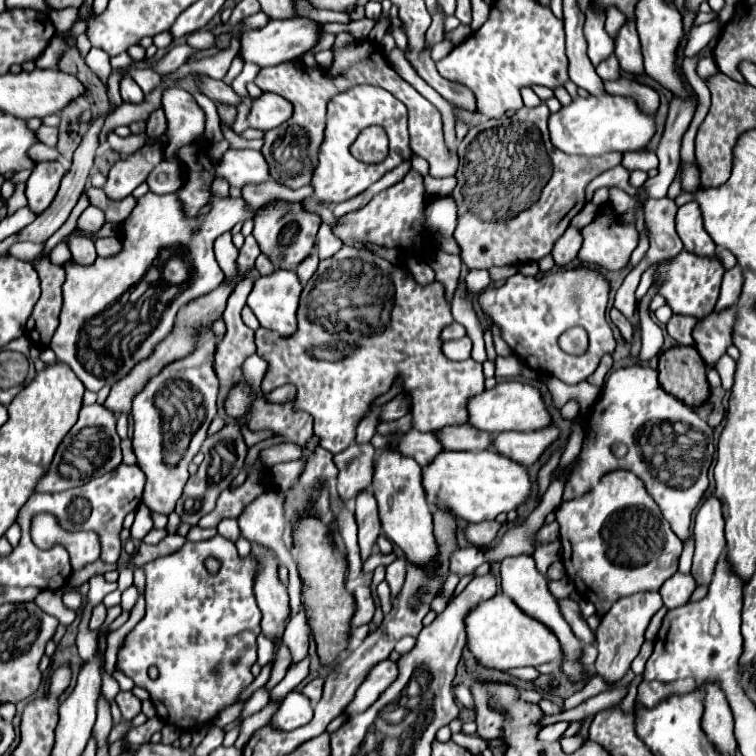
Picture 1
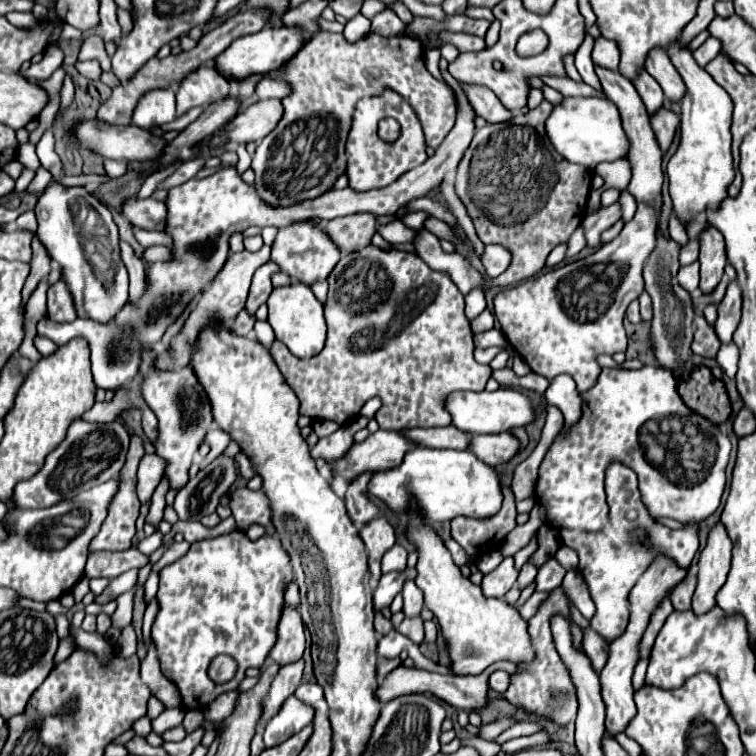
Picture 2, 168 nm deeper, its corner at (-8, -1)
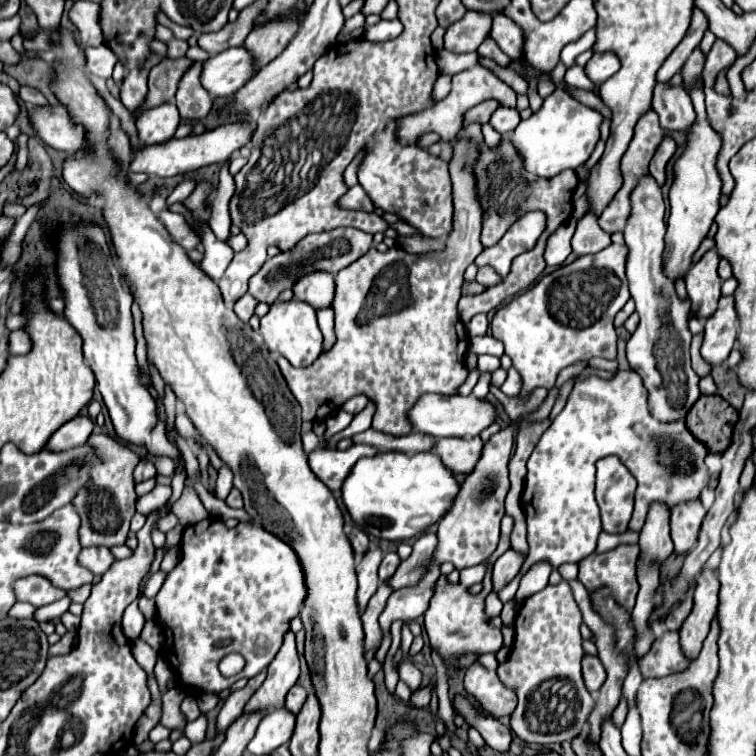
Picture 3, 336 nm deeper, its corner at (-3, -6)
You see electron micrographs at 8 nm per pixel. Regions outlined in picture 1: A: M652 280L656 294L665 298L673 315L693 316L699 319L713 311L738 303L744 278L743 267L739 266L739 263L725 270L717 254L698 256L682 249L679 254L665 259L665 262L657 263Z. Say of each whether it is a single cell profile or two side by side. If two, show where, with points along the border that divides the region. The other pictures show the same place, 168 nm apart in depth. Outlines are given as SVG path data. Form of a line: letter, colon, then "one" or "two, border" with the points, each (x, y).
A: two, border (726, 270), (721, 278), (718, 297), (714, 305), (716, 310)

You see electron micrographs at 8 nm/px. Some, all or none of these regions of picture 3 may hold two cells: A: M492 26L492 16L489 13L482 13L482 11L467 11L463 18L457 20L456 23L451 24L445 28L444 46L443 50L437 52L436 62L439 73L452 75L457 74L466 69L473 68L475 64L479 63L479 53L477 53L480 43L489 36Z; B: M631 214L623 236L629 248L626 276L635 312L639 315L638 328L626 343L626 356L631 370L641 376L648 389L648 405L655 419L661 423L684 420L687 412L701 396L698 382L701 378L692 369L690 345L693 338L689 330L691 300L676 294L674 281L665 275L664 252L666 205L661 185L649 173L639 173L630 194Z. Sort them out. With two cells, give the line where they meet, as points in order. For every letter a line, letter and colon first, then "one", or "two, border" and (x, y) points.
A: two, border (443, 49), (452, 52), (476, 52)
B: one

